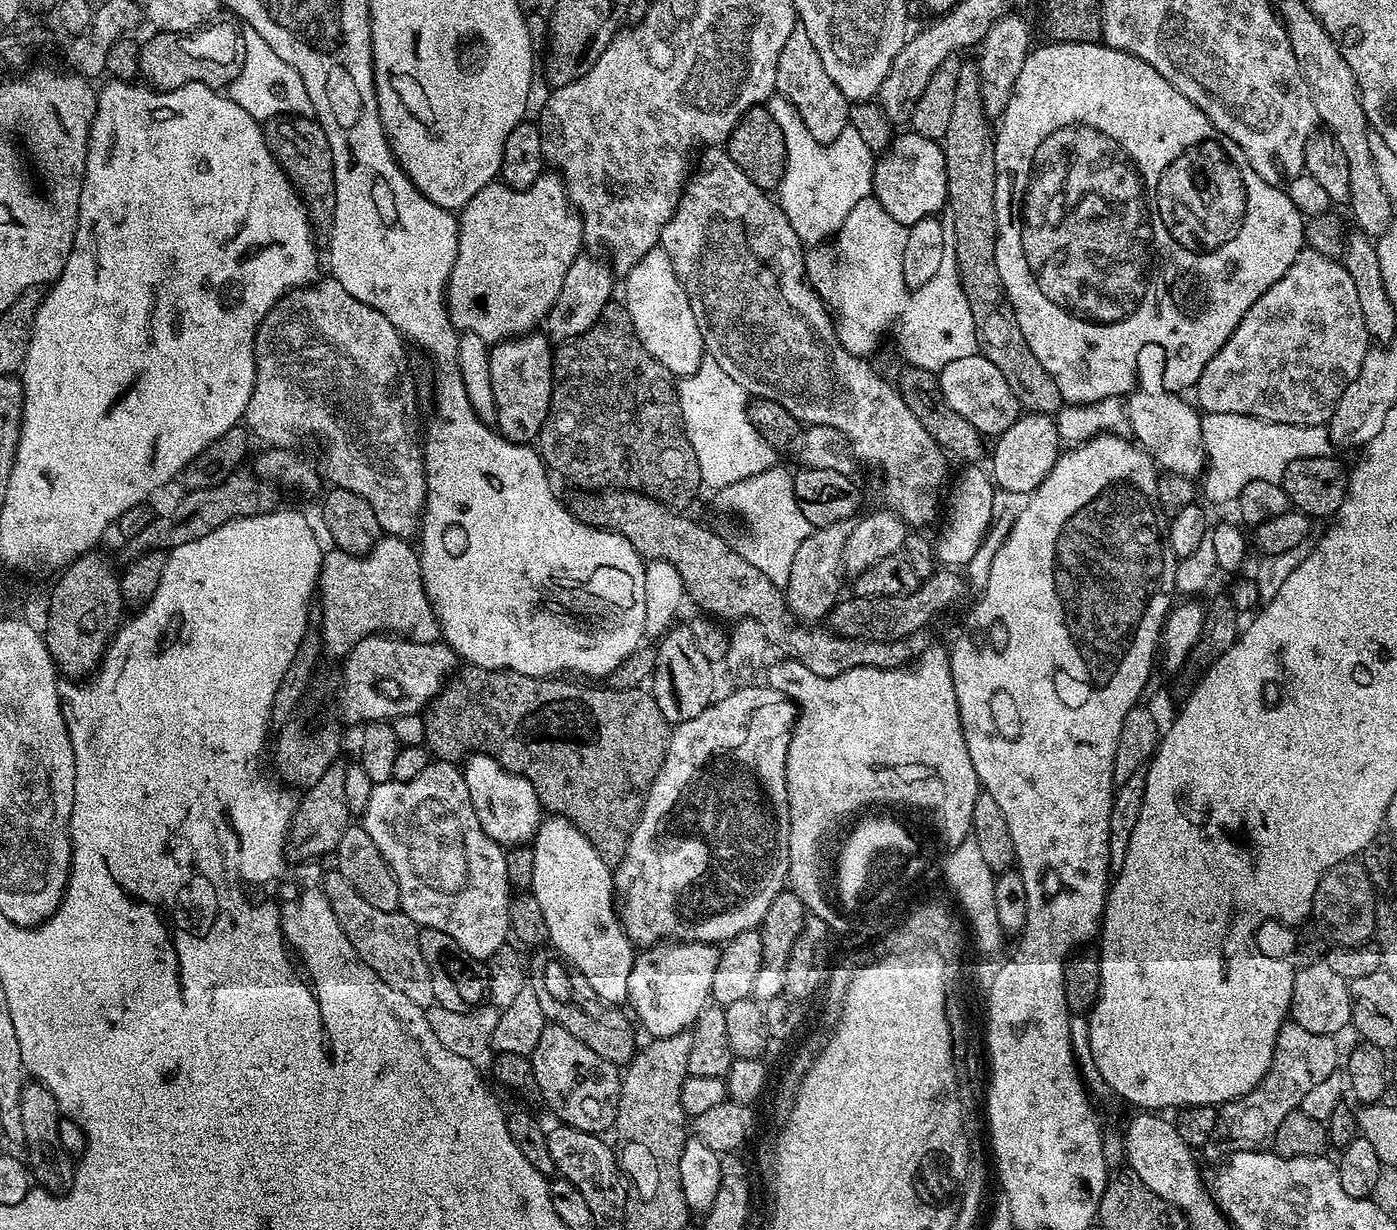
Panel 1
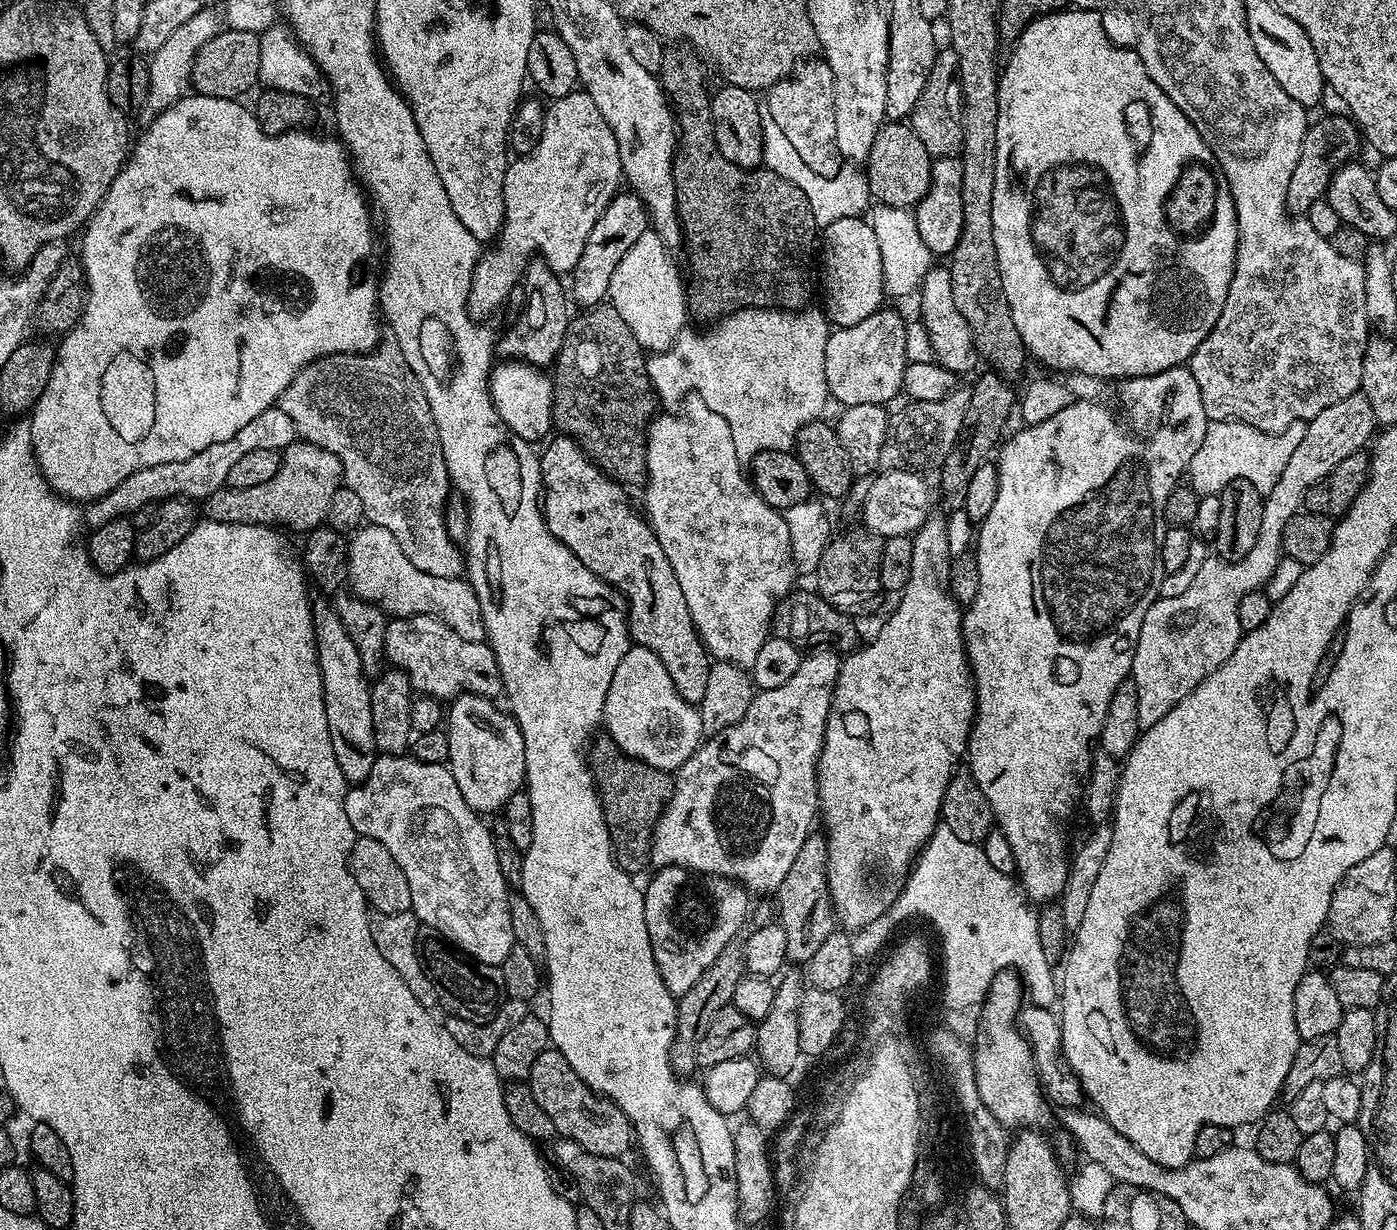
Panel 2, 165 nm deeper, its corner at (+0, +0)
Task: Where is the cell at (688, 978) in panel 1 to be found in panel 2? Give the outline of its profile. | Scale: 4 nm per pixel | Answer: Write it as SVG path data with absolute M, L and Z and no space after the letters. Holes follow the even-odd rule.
M661 868L657 876L643 889L646 910L646 930L650 934L650 946L654 950L654 962L658 962L658 974L666 982L666 990L677 998L684 996L702 974L717 967L716 959L728 948L728 943L741 935L740 927L748 916L749 893L734 880L724 880L721 876L693 874L686 868Z

